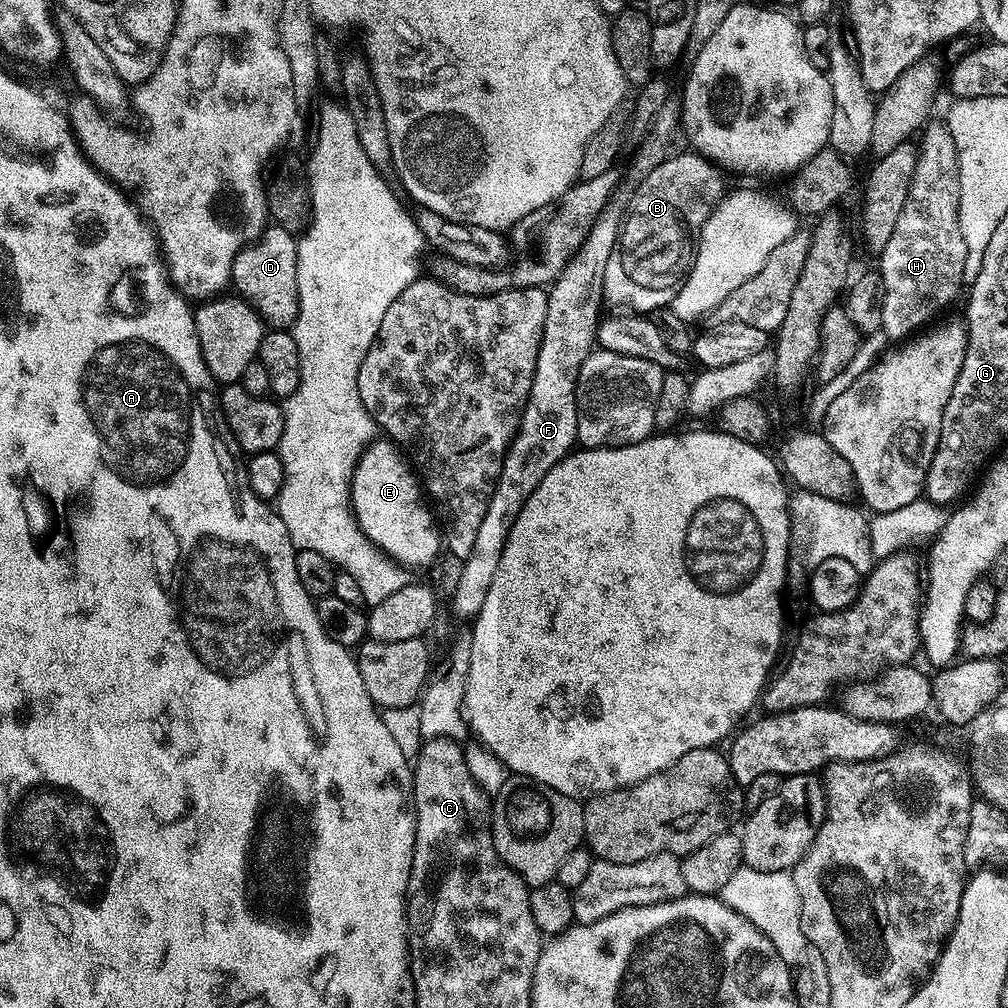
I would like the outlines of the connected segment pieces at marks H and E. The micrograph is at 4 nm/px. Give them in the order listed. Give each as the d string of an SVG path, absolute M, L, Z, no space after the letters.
M929 123L923 129L922 135L924 134L924 137L918 140L914 178L910 182L910 194L906 198L906 206L902 206L902 215L898 218L898 226L894 226L894 235L890 237L890 242L886 242L886 250L878 253L878 260L880 260L878 275L882 289L879 327L894 342L909 339L916 332L931 325L937 318L943 317L945 315L943 312L959 296L961 299L962 289L966 284L964 271L966 270L968 251L966 250L966 238L962 238L962 230L960 229L958 152L947 123L931 124Z
M377 438L373 440L364 449L364 455L360 457L360 461L356 463L355 470L352 471L350 507L356 515L358 526L364 532L365 536L385 556L392 557L397 565L403 566L408 570L413 570L412 568L424 568L427 564L434 563L440 556L440 548L442 552L442 532L441 529L440 532L436 529L437 517L434 515L430 504L430 509L428 509L427 503L429 504L429 501L422 491L421 481L418 479L413 465L406 459L405 453L391 439Z

